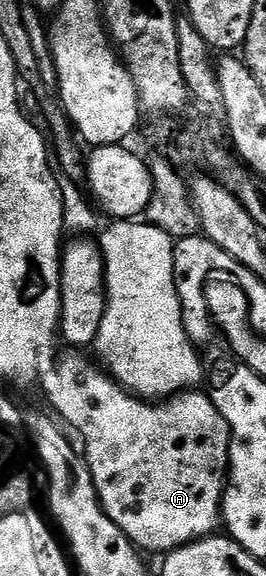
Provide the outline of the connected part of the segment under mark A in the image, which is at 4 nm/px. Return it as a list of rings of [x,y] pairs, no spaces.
[[[80,351],[69,353],[70,356],[58,362],[54,372],[44,373],[43,384],[45,380],[45,390],[53,403],[52,411],[70,429],[73,427],[85,443],[83,459],[89,465],[93,486],[107,518],[111,518],[111,522],[115,522],[115,526],[119,526],[119,530],[123,530],[123,534],[146,553],[168,554],[195,540],[214,535],[223,520],[221,501],[227,483],[231,437],[223,414],[215,410],[208,394],[188,390],[160,402],[150,402],[123,388],[93,360],[94,365],[87,357],[80,356]]]

